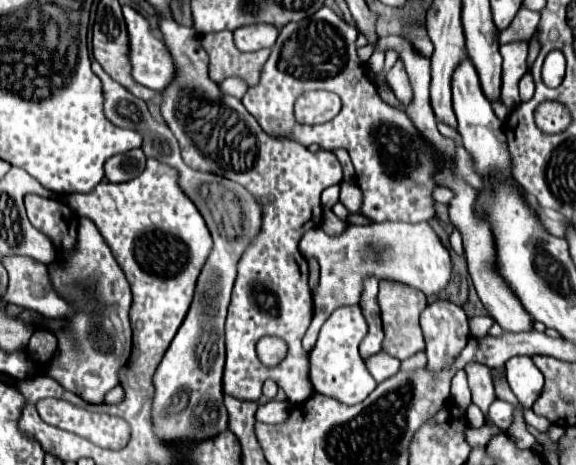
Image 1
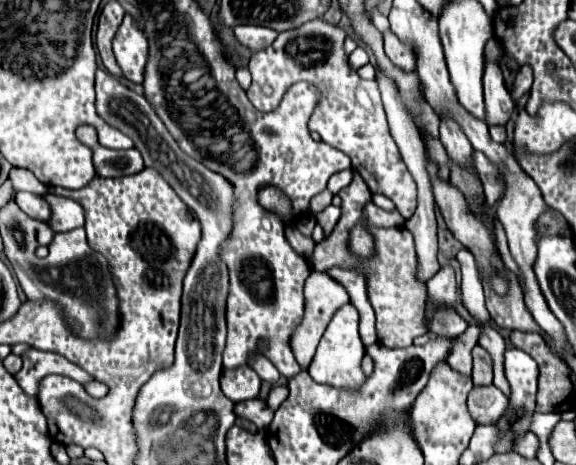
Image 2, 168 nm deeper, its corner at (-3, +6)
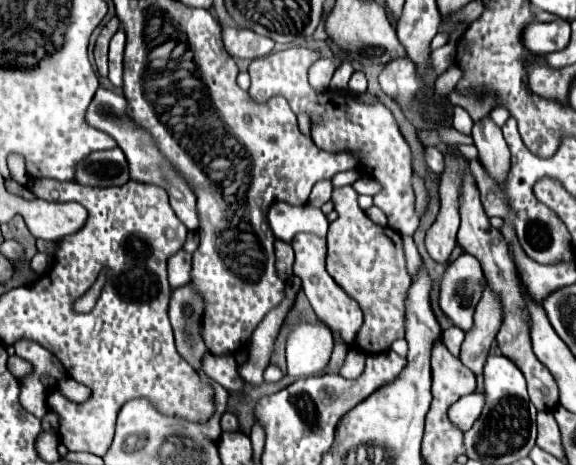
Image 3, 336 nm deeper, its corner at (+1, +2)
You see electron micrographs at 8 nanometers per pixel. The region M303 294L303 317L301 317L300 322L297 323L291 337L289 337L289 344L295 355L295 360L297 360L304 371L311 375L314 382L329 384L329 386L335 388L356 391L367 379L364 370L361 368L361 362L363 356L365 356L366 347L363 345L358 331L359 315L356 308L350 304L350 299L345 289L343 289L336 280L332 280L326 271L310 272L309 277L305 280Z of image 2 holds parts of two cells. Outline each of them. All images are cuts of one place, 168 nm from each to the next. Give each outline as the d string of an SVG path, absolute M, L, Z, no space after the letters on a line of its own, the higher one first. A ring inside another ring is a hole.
M312 271L305 280L303 288L304 294L304 313L303 317L295 326L289 344L295 355L295 360L299 363L304 371L307 371L313 361L319 342L333 318L335 312L344 304L350 303L350 299L345 289L339 285L336 280L332 280L326 271Z
M350 303L344 304L335 312L323 333L313 361L306 371L311 375L314 382L329 384L329 386L350 391L356 391L361 384L364 384L367 376L361 368L361 362L363 356L365 356L366 347L360 338L358 320L358 312Z

